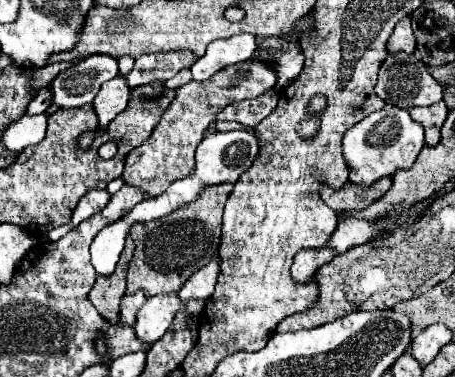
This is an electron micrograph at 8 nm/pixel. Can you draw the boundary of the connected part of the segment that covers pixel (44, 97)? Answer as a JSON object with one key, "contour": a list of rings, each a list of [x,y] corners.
{"contour":[[[40,87],[32,93],[32,99],[26,107],[26,113],[38,115],[38,113],[44,113],[48,107],[50,107],[50,87]]]}

